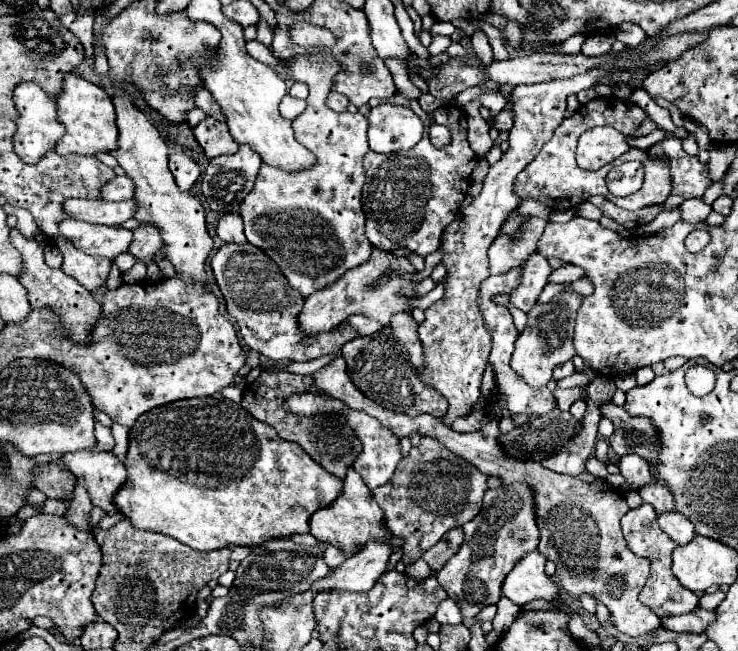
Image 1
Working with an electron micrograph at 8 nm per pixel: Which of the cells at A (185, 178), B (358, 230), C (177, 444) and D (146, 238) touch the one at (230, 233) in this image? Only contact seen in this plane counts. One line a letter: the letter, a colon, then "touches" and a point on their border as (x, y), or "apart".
A: apart
B: touches (243, 223)
C: apart
D: apart

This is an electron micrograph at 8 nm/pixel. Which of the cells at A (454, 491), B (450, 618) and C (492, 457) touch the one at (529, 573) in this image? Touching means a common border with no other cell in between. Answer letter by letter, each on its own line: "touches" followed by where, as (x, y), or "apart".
A: apart
B: apart
C: touches (542, 554)

